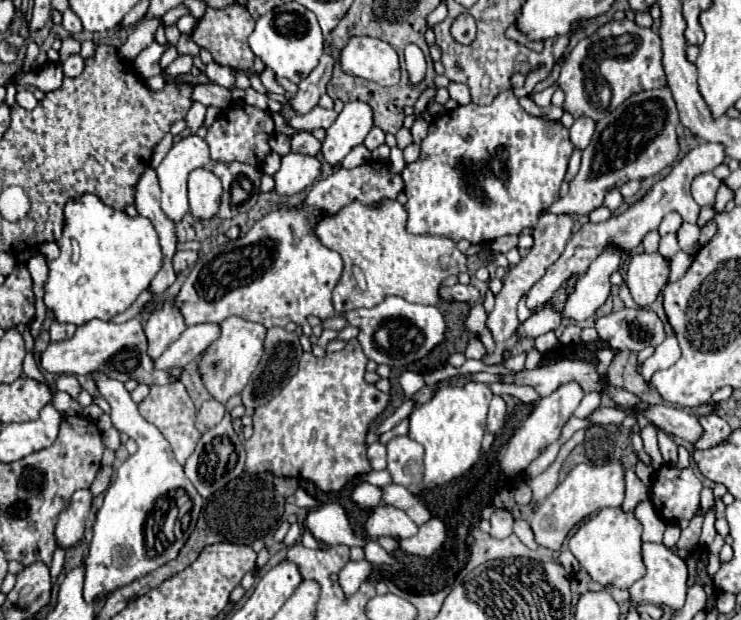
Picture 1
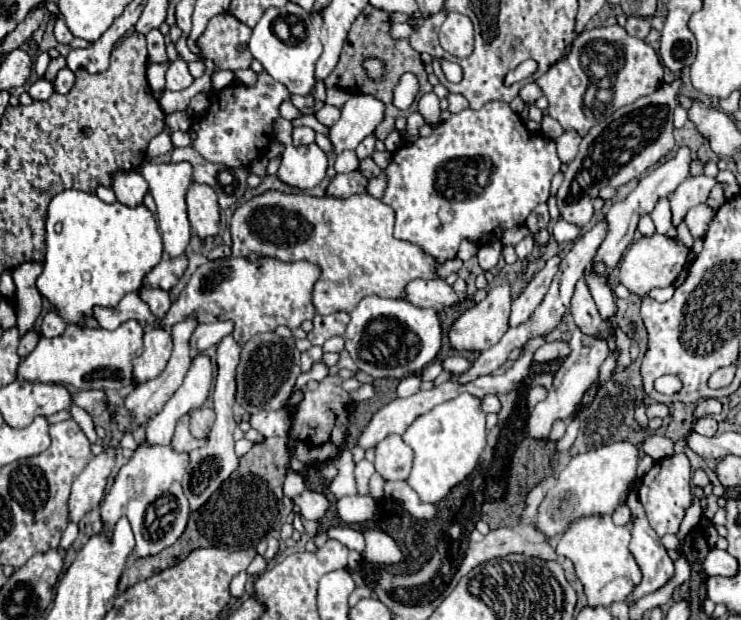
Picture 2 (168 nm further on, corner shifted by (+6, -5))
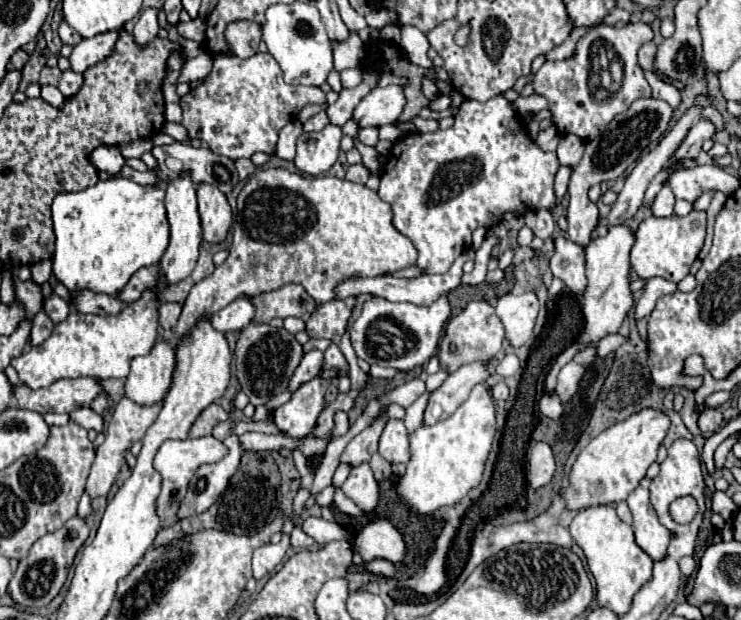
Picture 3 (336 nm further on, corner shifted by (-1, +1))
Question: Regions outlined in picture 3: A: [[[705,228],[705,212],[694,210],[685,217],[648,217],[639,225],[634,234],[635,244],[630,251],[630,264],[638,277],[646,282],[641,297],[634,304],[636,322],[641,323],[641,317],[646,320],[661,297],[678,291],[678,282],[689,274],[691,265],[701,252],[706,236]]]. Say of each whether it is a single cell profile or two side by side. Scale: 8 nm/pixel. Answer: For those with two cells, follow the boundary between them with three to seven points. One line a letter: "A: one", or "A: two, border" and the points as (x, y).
A: two, border (646, 281), (653, 276), (660, 276), (677, 283)

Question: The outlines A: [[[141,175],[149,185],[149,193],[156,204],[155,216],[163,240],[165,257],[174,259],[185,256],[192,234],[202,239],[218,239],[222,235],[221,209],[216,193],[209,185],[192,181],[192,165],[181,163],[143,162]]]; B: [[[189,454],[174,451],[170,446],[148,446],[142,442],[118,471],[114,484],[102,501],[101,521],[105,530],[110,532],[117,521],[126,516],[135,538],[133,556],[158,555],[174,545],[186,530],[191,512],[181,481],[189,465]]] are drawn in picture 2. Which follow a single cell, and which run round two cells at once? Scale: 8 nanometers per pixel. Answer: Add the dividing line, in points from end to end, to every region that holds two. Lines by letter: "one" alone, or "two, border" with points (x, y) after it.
A: two, border (192, 181), (185, 192), (187, 219), (192, 233)
B: one

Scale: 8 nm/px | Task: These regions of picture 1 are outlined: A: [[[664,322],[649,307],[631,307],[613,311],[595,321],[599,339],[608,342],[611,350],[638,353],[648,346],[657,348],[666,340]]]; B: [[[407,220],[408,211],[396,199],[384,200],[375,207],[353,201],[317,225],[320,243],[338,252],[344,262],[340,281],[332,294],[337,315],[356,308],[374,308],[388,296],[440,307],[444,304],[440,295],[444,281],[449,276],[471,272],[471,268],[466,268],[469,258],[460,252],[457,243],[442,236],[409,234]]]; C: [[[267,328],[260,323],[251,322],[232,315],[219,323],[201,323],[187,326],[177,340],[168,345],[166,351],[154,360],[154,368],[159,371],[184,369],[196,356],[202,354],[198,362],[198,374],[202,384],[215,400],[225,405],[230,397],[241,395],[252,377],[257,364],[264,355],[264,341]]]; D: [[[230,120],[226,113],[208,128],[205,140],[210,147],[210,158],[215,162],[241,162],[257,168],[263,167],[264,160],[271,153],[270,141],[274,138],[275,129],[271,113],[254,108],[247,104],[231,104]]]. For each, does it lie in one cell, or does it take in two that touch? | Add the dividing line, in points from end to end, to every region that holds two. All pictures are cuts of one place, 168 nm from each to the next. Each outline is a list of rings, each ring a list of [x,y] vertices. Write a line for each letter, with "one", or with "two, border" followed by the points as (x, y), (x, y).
A: one
B: one
C: two, border (219, 323), (219, 334), (203, 350), (203, 353)
D: one

